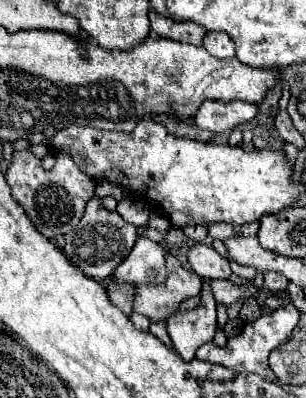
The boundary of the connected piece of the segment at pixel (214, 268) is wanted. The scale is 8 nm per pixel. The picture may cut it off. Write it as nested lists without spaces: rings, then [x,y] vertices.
[[[195,244],[189,248],[189,264],[201,278],[229,278],[231,266],[229,260],[223,258],[209,244]]]

